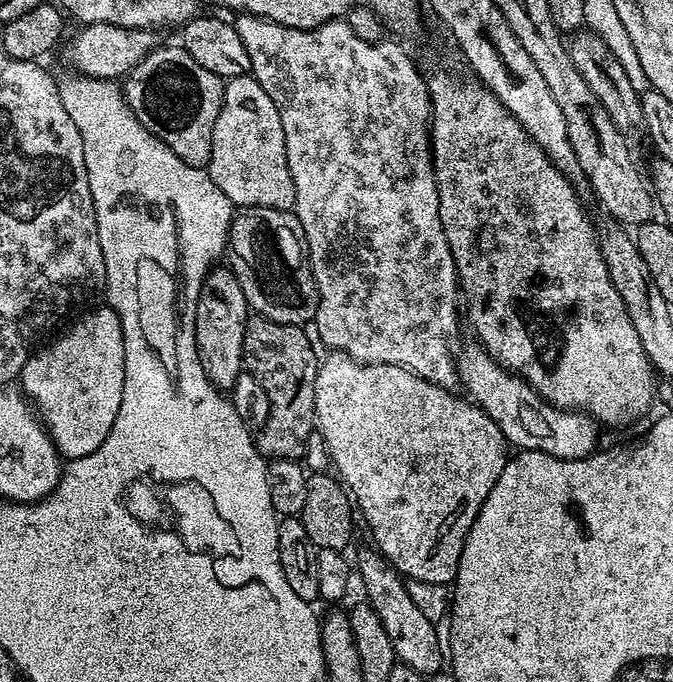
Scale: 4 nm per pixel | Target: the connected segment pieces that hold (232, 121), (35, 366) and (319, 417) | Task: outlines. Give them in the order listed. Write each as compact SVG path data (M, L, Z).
M251 74L231 77L225 83L222 106L214 122L212 160L206 171L218 190L222 190L234 206L241 204L241 209L277 212L295 209L294 178L286 158L282 118L270 94L262 90Z
M101 306L97 312L82 317L45 352L39 352L28 357L18 377L19 383L24 383L23 395L34 405L61 457L77 460L94 454L106 442L106 434L110 434L114 418L118 418L118 406L122 406L126 354L118 314Z
M333 351L325 360L323 357L319 361L316 369L316 424L318 431L324 435L325 446L331 456L331 467L334 469L335 475L342 481L343 487L350 493L359 515L360 512L364 515L364 520L368 523L369 530L372 531L372 540L380 547L377 548L379 555L383 556L398 573L403 574L409 581L420 584L448 586L455 581L456 567L460 561L464 540L468 537L470 526L474 522L482 502L486 502L486 494L490 494L490 490L494 490L494 482L498 482L502 470L510 459L510 445L504 439L502 430L498 430L498 426L481 410L479 404L463 395L455 396L456 394L455 391L438 386L419 376L411 368L402 367L401 364L361 362L348 355L347 352Z

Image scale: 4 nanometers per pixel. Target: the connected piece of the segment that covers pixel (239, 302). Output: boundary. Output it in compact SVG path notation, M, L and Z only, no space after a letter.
M228 268L208 269L206 292L196 299L196 349L204 364L204 372L221 390L230 390L244 363L244 326L250 309L240 285L240 276Z

